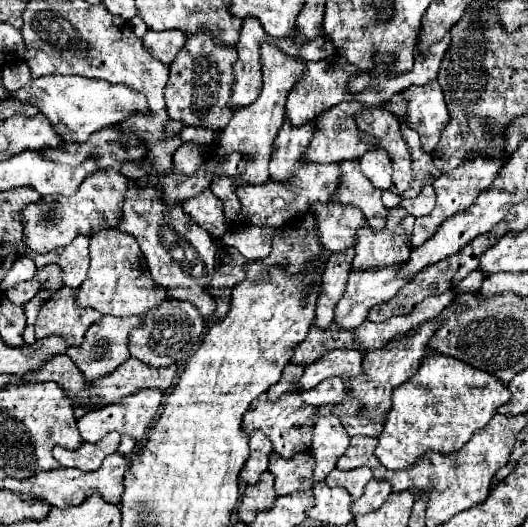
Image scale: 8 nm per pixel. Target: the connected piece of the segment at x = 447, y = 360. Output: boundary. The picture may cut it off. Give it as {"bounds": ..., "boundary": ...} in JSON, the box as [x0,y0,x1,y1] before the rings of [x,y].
{"bounds":[376,355,510,469],"boundary":[[[426,355],[420,363],[420,369],[416,375],[398,387],[392,395],[392,409],[386,415],[384,431],[378,437],[376,445],[376,457],[386,469],[410,469],[426,451],[438,451],[438,453],[452,453],[458,451],[474,431],[486,427],[486,423],[494,417],[496,409],[504,405],[510,399],[510,389],[500,381],[494,379],[494,375],[486,371],[478,371],[454,357],[448,355]]]}

